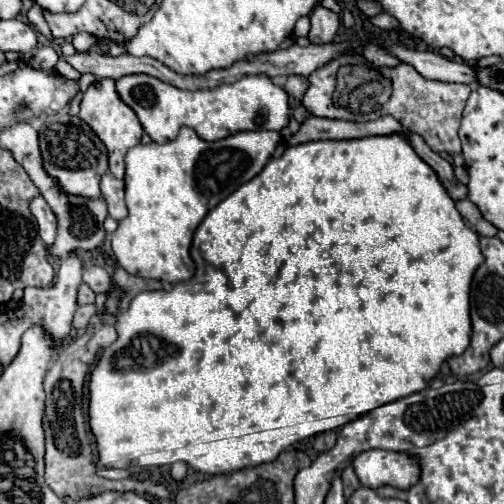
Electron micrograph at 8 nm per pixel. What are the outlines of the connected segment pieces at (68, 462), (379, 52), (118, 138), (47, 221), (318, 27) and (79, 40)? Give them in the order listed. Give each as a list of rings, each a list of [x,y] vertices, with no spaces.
[[[96,313],[86,333],[76,339],[72,345],[64,347],[64,351],[58,355],[58,359],[50,365],[44,389],[46,389],[46,413],[44,413],[44,431],[46,431],[46,483],[50,489],[64,499],[82,499],[100,495],[104,491],[144,491],[144,485],[138,481],[110,481],[96,475],[96,447],[94,447],[94,435],[88,427],[88,415],[82,411],[82,381],[90,373],[92,365],[98,359],[98,353],[102,347],[108,347],[112,341],[116,341],[114,327],[106,325],[102,319],[102,313]]]
[[[366,45],[362,55],[364,55],[364,59],[368,63],[372,63],[372,67],[378,67],[378,69],[382,69],[382,67],[396,67],[400,63],[396,57],[388,55],[384,49],[380,49],[376,45]]]
[[[100,79],[88,87],[88,91],[82,97],[80,103],[80,119],[84,119],[92,131],[100,137],[108,151],[108,169],[116,179],[124,177],[124,155],[130,147],[140,143],[142,137],[142,125],[136,117],[136,113],[122,103],[122,99],[116,93],[114,79]]]
[[[38,195],[32,203],[30,203],[30,211],[34,213],[34,217],[38,219],[38,225],[40,225],[40,237],[42,237],[42,243],[46,245],[46,249],[52,247],[54,239],[56,239],[56,215],[52,211],[52,207],[48,207],[46,199],[42,195]]]
[[[316,5],[310,13],[310,21],[312,21],[312,29],[308,33],[308,39],[312,43],[326,43],[326,41],[332,41],[338,27],[340,27],[340,17],[322,7],[322,5]]]
[[[78,33],[78,35],[74,35],[72,45],[78,52],[89,51],[96,40],[95,37],[88,35],[88,33]]]

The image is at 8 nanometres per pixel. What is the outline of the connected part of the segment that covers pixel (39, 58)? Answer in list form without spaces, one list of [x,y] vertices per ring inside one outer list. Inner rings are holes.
[[[40,47],[40,49],[36,49],[36,57],[32,59],[30,65],[50,71],[50,69],[54,69],[56,61],[58,61],[58,53],[52,47]]]

